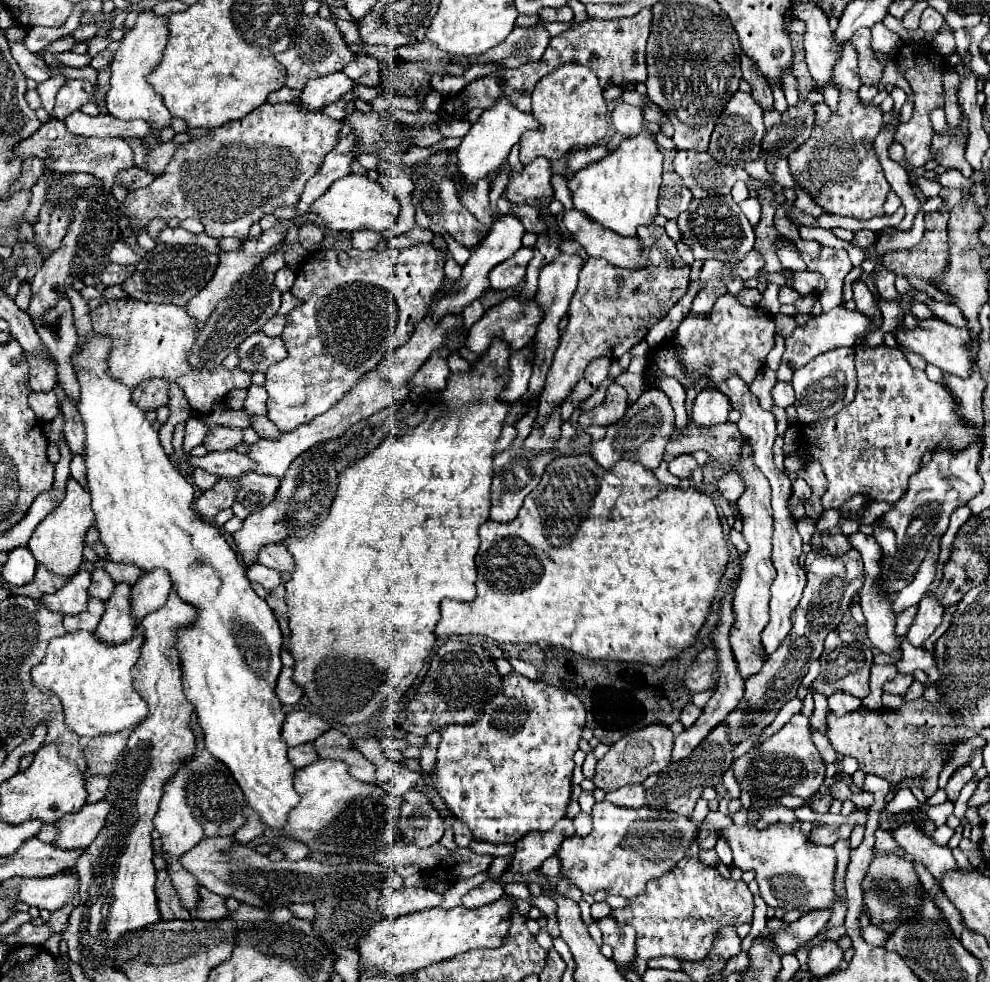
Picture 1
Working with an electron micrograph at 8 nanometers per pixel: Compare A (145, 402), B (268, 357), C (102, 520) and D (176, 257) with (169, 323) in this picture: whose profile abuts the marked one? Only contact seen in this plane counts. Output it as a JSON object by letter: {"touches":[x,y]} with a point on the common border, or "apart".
{"A":{"touches":[148,379]},"B":{"touches":[244,370]},"C":{"touches":[107,361]},"D":{"touches":[156,302]}}

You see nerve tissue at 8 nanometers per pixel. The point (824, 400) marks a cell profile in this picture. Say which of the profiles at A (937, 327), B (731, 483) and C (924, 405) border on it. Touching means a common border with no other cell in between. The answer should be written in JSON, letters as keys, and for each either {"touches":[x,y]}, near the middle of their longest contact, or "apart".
{"A":"apart","B":"apart","C":{"touches":[849,402]}}

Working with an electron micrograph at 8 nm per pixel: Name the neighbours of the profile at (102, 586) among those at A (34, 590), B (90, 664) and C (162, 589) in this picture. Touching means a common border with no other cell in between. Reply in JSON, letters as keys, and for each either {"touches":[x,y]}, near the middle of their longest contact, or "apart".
{"A":"apart","B":"apart","C":"apart"}

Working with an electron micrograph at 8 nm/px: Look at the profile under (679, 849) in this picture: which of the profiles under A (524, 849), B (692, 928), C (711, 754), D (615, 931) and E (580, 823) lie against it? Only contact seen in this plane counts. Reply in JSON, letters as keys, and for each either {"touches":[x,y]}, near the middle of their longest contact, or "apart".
{"A":{"touches":[562,842]},"B":{"touches":[658,878]},"C":{"touches":[667,811]},"D":"apart","E":{"touches":[589,832]}}

